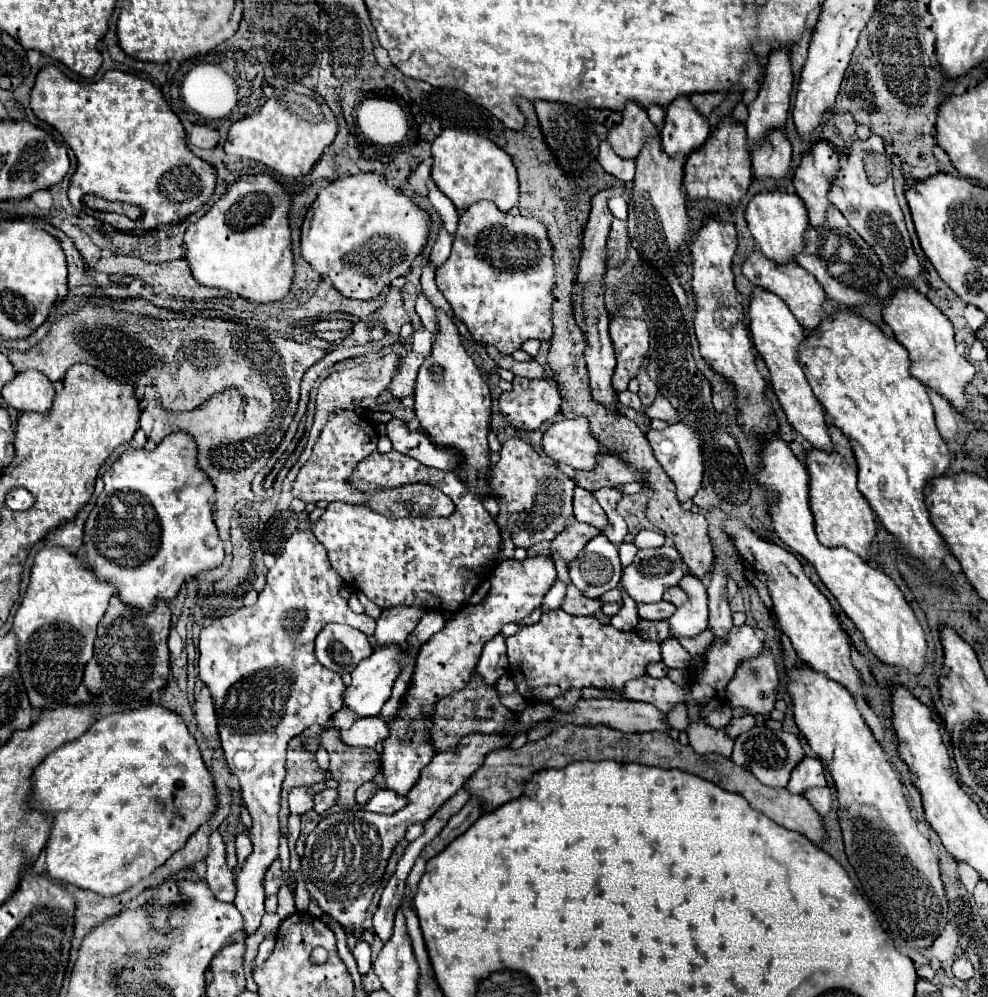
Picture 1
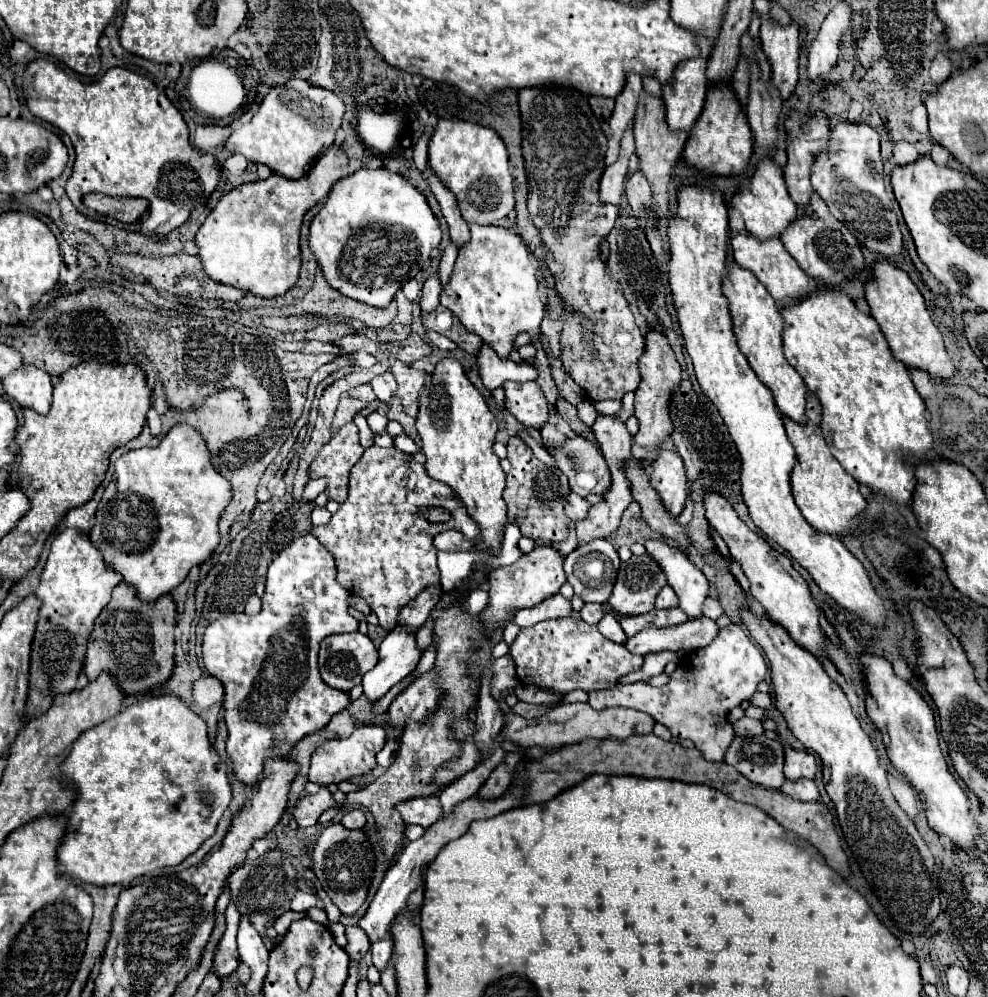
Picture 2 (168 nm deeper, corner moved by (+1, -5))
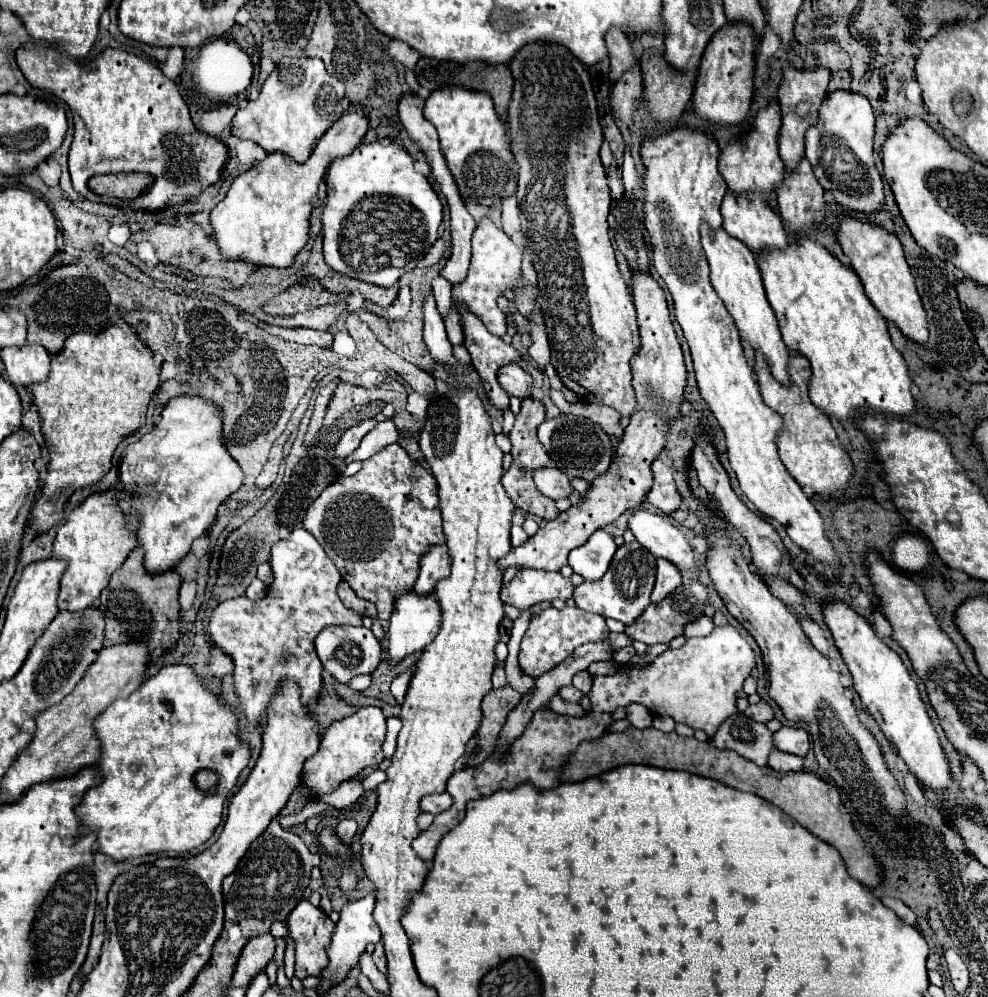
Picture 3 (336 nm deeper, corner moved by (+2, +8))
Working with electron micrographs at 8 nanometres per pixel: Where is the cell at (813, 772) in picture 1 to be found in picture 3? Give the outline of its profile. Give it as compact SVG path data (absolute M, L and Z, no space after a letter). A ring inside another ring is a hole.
M781 727L777 733L773 733L773 743L779 751L793 753L793 755L799 755L799 757L805 757L811 749L807 731L795 729L795 727Z

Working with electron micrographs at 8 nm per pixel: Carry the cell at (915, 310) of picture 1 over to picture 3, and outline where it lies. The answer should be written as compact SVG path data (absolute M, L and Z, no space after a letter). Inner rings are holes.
M839 215L835 235L843 247L843 253L851 259L851 267L859 275L865 293L869 301L875 305L875 309L887 321L893 321L903 335L917 341L919 345L925 345L929 337L927 315L923 313L923 305L915 289L915 279L909 271L901 243L895 237L895 233L889 233L885 227L873 225L869 221L859 221L847 215Z

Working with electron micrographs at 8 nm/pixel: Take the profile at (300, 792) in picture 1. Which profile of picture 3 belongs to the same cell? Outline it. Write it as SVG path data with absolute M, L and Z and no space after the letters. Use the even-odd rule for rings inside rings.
M361 775L361 777L355 779L355 781L345 781L339 789L335 789L335 791L329 793L329 795L317 797L315 801L323 801L323 803L335 807L335 809L345 809L345 807L353 805L353 803L365 793L365 789L363 789L363 779L365 779L365 775Z

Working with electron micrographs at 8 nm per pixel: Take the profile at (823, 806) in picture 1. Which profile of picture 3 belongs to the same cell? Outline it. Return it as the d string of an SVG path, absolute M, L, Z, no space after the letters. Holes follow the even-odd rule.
M773 749L769 755L767 765L779 773L787 773L787 771L803 771L803 759L791 753L783 753L779 749Z

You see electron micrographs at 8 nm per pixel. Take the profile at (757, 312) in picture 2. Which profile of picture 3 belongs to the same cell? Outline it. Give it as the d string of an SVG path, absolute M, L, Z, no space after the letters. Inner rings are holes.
M705 223L701 227L701 243L703 243L703 251L707 255L709 267L711 267L713 289L723 299L727 311L735 319L735 325L737 325L741 337L753 349L759 349L767 357L771 373L773 373L773 377L777 377L777 381L789 383L789 377L787 377L789 349L785 347L785 343L781 339L781 333L777 327L777 317L765 297L765 287L761 281L761 271L755 261L755 253L751 253L745 243L731 237L725 229L711 229Z

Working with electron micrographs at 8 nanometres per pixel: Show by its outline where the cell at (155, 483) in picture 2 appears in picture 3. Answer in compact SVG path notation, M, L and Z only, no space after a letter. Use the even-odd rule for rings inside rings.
M203 397L171 399L163 407L161 421L155 429L125 449L119 469L119 483L115 485L117 489L131 493L129 499L121 501L121 509L127 517L139 519L137 543L145 549L145 569L149 573L163 573L175 567L189 553L191 543L211 527L217 507L231 493L235 493L241 483L243 471L223 445L223 419L219 407Z

